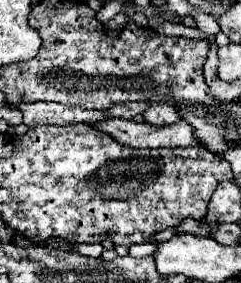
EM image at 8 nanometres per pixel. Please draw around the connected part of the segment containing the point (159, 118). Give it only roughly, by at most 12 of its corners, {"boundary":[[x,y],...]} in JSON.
{"boundary":[[152,103],[144,113],[144,123],[164,127],[180,117],[172,105]]}

